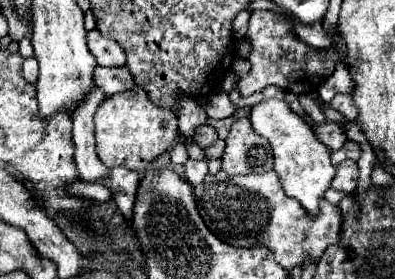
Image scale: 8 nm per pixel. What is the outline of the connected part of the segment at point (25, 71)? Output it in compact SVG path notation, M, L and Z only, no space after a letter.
M34 56L24 60L24 66L22 66L22 78L24 78L28 84L36 84L36 80L38 80L38 62L36 62Z

